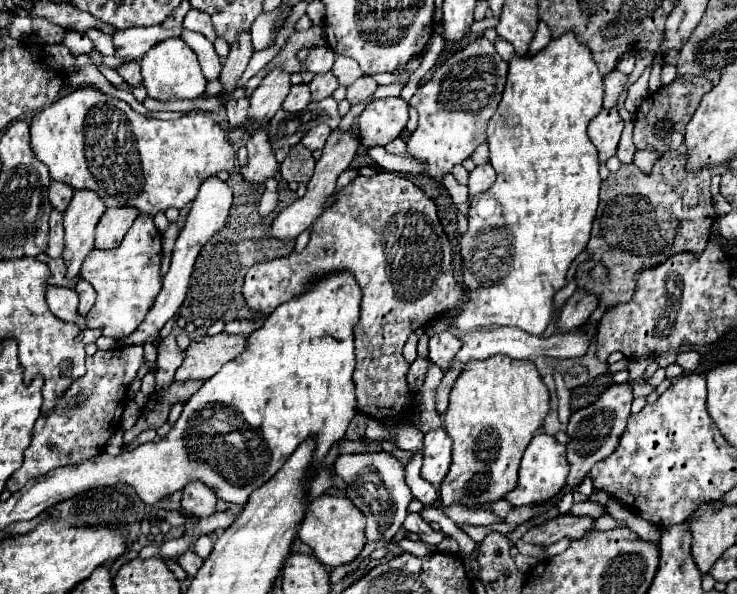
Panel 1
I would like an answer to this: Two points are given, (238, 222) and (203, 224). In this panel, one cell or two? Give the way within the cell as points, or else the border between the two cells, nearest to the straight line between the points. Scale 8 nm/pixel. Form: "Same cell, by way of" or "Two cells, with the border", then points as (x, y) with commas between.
Two cells, with the border (184, 302), (187, 298), (194, 266), (202, 248), (212, 236), (217, 235), (228, 223), (233, 206), (233, 192), (230, 186), (228, 186), (227, 181)

